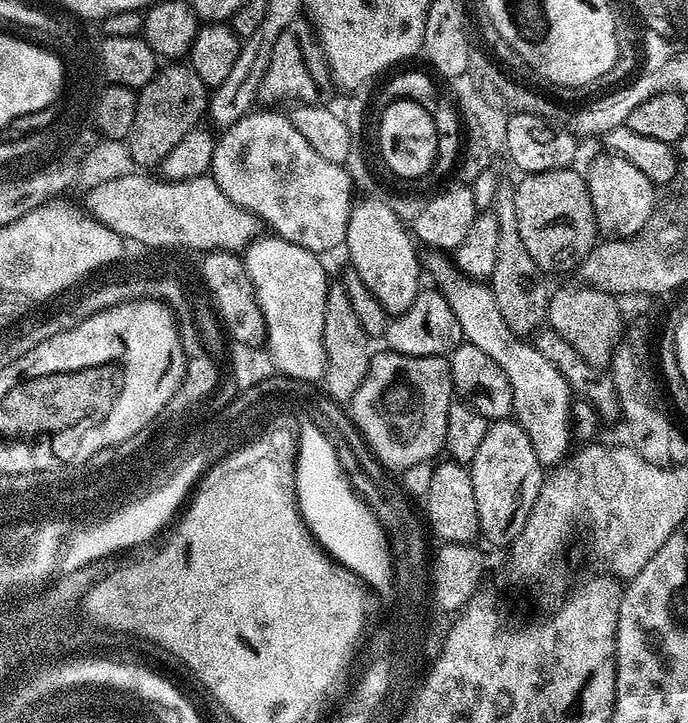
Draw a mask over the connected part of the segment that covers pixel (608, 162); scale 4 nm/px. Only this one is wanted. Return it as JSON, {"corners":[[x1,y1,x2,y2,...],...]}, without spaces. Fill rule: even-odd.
{"corners":[[611,154,603,155,594,157,592,165,589,166,588,172,586,171,588,189,590,190,590,202,594,206,597,229,605,237,617,240,639,237,642,233,640,231,647,226,648,219,651,218,652,211,656,208,657,185,652,184,650,178,646,178,646,174,642,174,642,170,638,170,638,166,633,166,630,162,626,162,626,158]]}

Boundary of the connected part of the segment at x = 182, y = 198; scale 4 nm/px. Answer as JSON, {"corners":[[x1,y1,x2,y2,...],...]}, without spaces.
{"corners":[[137,170,94,186,83,196,83,207,93,220,114,230,125,241,133,240,148,248,197,248,200,254,217,250,240,254,262,232,262,221,250,210,230,202,208,174,189,180,166,180]]}

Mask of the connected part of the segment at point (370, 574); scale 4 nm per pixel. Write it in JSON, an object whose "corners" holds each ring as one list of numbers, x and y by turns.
{"corners":[[311,418,301,422,299,440,296,446,296,486,294,499,300,506,300,514,304,523,316,537,320,547,338,564,349,568,369,589,372,588,380,596,391,597,394,592,392,579,392,555,388,549,388,538,384,535,384,527,374,518,370,509,356,497,354,491,344,476,344,471,338,466,338,454,334,454,334,446,326,442,326,434,314,426]]}

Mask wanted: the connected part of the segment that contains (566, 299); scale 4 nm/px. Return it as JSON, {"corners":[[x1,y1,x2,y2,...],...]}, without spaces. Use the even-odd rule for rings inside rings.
{"corners":[[598,287,560,288,548,297,547,327,554,329,586,362,607,369,612,355,621,347,626,332,626,316,620,313,621,302,615,295,603,292],[621,336,621,340,620,340]]}

